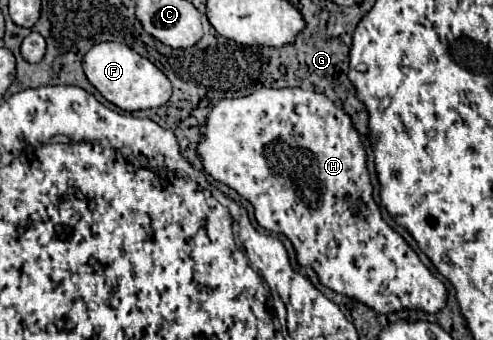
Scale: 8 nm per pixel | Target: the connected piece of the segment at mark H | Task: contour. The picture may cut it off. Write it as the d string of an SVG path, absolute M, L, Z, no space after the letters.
M258 87L258 91L240 99L220 99L200 127L200 135L202 141L196 151L204 169L252 203L260 227L286 235L296 249L298 263L312 267L322 285L382 315L404 309L434 315L446 307L446 285L434 277L404 237L382 219L380 207L372 197L368 159L358 129L350 115L328 95L300 87Z

